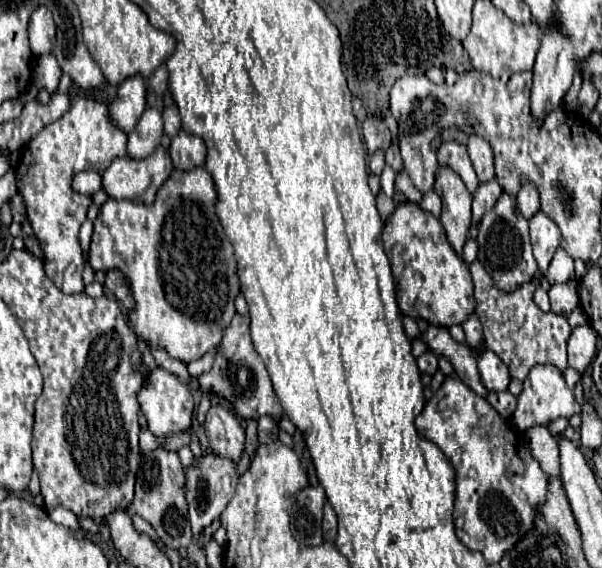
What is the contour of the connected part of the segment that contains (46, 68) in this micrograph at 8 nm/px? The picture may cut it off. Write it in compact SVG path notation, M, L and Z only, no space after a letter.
M51 53L37 57L35 67L33 67L33 83L37 89L47 89L51 95L57 93L61 75L63 75L63 71Z

